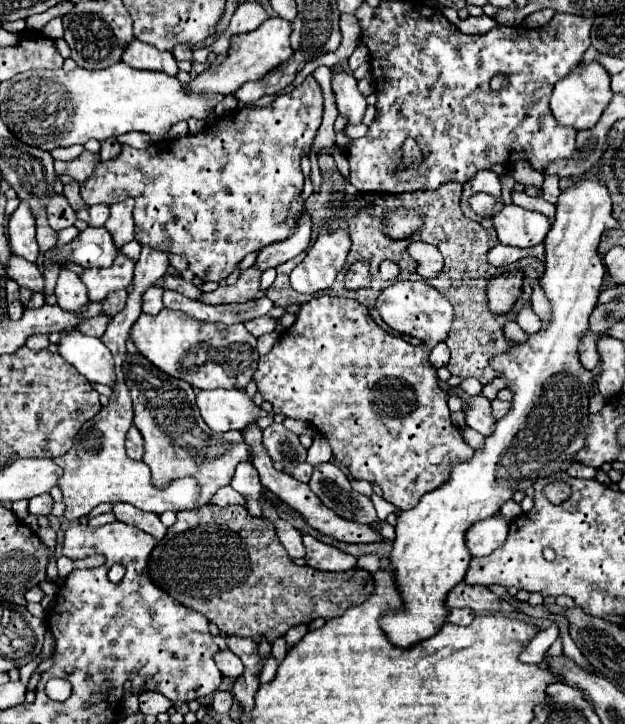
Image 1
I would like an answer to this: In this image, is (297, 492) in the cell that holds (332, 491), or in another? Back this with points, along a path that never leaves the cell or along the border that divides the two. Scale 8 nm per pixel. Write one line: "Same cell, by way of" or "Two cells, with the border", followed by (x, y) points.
Two cells, with the border (309, 484), (311, 491), (323, 502), (325, 507), (334, 511), (335, 515), (346, 519), (348, 522), (373, 526)

